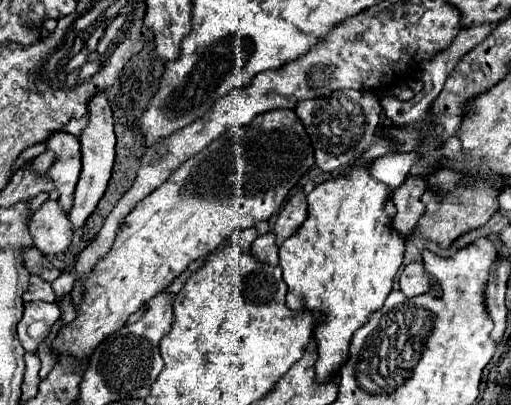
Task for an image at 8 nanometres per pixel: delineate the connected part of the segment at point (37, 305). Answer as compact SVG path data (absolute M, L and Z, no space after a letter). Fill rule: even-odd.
M27 302L23 318L17 326L19 340L25 350L35 352L37 346L47 338L51 326L59 320L61 310L49 302Z

